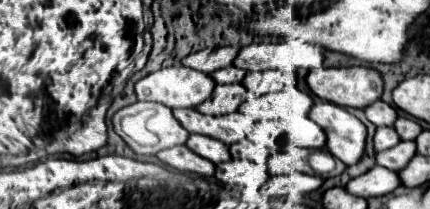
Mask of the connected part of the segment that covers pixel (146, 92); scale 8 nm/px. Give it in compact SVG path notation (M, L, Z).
M182 64L162 68L148 74L136 84L138 100L160 102L168 108L196 108L210 98L216 82L192 68Z

